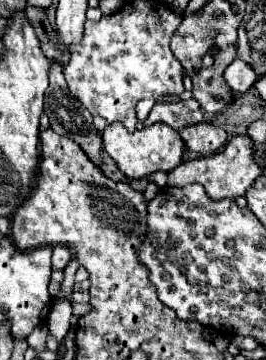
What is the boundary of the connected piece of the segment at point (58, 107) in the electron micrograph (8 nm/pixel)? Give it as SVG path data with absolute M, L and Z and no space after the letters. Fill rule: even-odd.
M53 64L49 68L45 114L49 116L55 132L63 132L67 138L79 142L93 164L101 164L101 136L93 128L93 116L87 112L87 108L83 108L83 104L71 96L63 76L63 66Z

